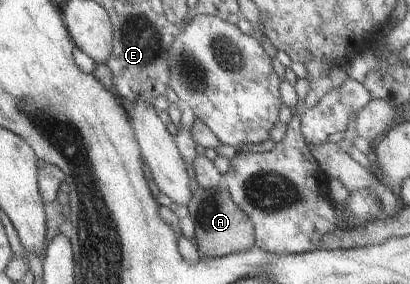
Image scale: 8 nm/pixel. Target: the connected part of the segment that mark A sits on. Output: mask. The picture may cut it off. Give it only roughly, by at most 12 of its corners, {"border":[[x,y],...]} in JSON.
{"border":[[222,184],[187,204],[200,257],[254,246],[250,219]]}

